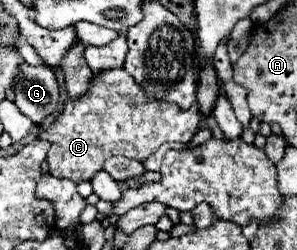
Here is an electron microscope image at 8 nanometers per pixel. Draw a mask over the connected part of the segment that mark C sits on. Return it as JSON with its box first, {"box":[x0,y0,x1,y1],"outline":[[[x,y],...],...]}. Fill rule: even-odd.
{"box":[40,69,198,183],"outline":[[[110,69],[92,77],[84,97],[68,99],[62,115],[50,129],[40,133],[40,139],[52,143],[46,157],[50,175],[80,183],[94,177],[108,157],[124,155],[128,159],[146,161],[162,143],[188,143],[196,131],[198,105],[192,105],[190,111],[182,111],[174,103],[152,101],[124,69]]]}

